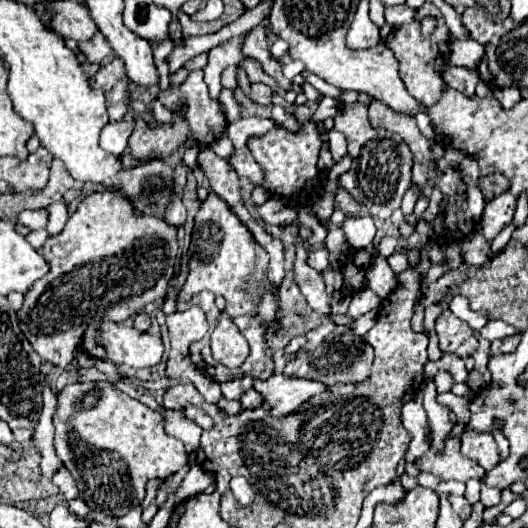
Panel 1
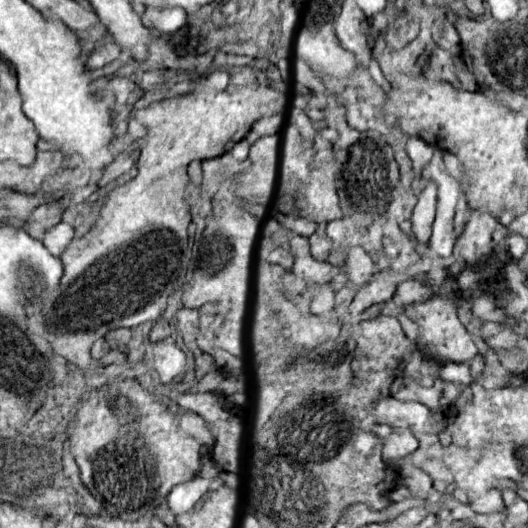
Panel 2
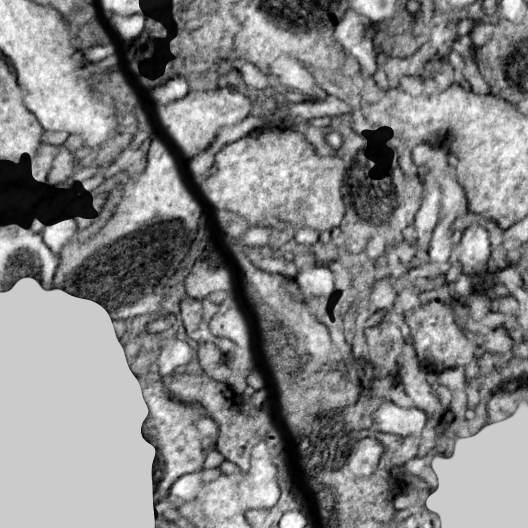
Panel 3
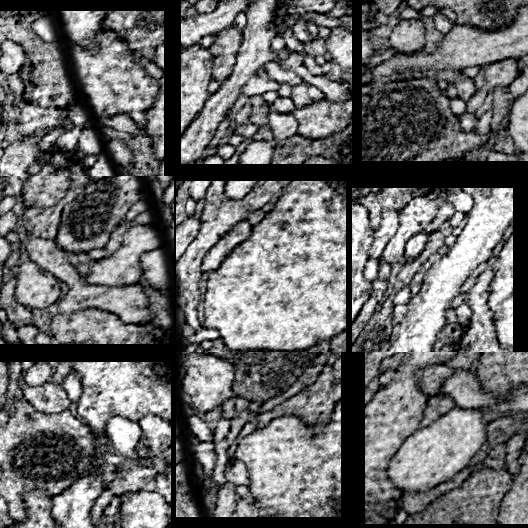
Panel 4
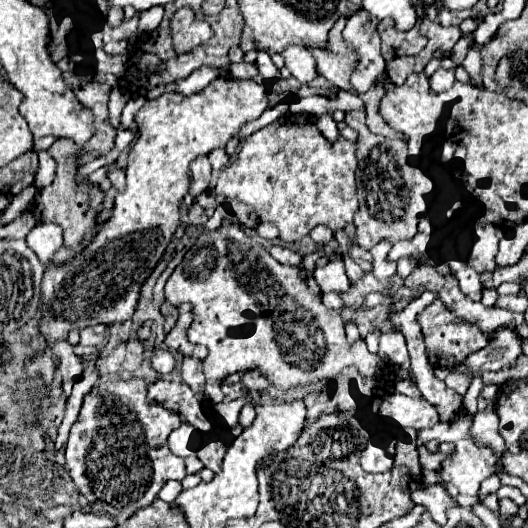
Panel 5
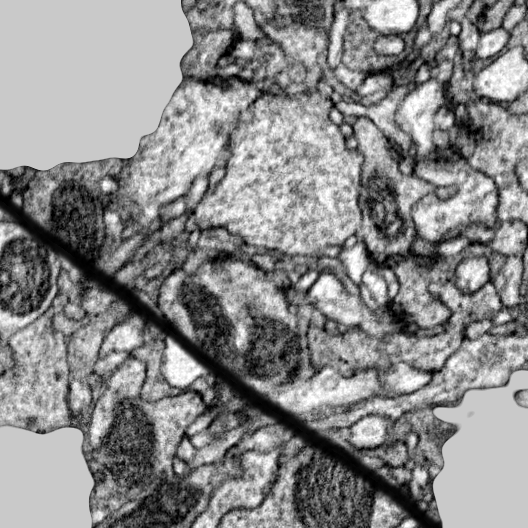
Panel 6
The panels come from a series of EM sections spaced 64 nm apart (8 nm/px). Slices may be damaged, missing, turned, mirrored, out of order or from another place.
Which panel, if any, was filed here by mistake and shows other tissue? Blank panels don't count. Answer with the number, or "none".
4

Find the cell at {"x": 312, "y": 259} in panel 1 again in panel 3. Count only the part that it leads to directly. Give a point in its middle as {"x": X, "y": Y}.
{"x": 317, "y": 281}

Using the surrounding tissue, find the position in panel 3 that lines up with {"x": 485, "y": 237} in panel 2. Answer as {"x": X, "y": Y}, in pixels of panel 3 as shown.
{"x": 484, "y": 242}

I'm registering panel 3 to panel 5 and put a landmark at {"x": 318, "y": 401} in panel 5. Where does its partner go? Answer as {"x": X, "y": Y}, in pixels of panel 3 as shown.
{"x": 298, "y": 409}

